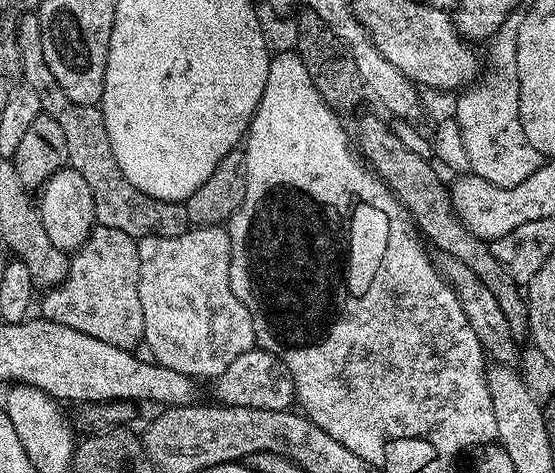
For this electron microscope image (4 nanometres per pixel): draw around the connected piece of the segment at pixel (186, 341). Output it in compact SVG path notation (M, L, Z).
M193 226L186 233L178 237L154 237L145 235L136 244L138 249L138 301L142 301L142 325L144 326L143 346L148 346L147 354L157 363L161 363L166 369L174 369L174 373L186 373L197 381L215 380L223 373L228 365L236 357L256 347L254 337L254 325L250 321L250 313L246 313L246 305L234 297L234 289L230 285L230 237L223 226L198 227Z

